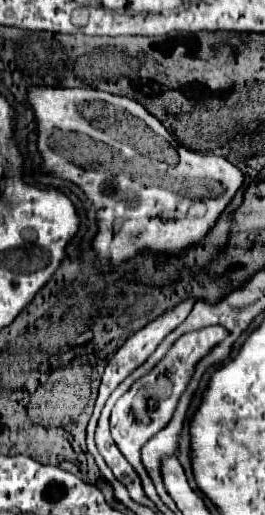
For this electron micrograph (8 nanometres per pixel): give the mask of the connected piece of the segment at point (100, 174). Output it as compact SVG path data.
M41 86L29 90L29 102L35 108L35 118L39 122L39 152L43 158L43 170L51 172L51 176L79 184L95 206L99 218L99 234L95 236L93 248L99 254L101 272L107 272L107 262L113 262L111 266L115 266L121 260L135 256L141 248L153 248L165 258L165 254L181 252L187 244L199 242L213 228L219 214L243 184L241 170L221 156L197 154L179 144L173 146L179 154L179 160L175 164L151 160L149 156L141 154L129 138L137 130L131 122L143 122L151 132L155 132L155 136L165 140L171 140L171 134L159 120L155 120L153 114L149 114L139 102L131 98L85 88L61 90Z

